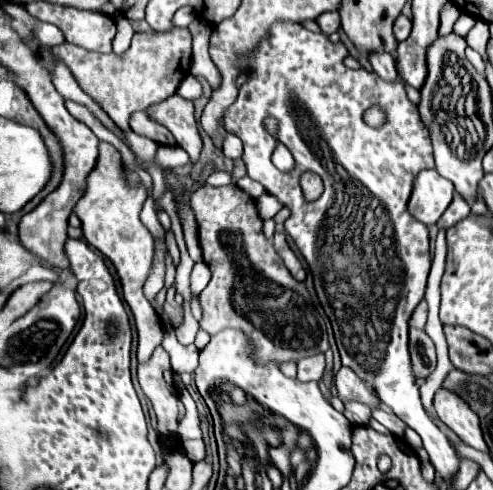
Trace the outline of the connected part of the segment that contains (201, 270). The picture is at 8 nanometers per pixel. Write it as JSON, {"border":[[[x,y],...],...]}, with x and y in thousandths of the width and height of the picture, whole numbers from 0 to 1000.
{"border":[[[404,535],[391,543],[391,555],[387,555],[387,596],[400,604],[408,600],[408,592],[424,580],[428,571],[428,555],[420,547],[416,535]]]}

